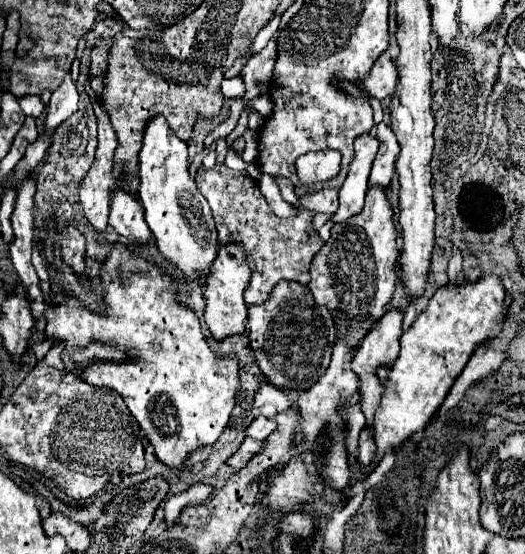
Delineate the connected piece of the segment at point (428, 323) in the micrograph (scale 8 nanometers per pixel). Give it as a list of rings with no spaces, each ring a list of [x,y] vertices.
[[[496,274],[482,276],[476,282],[446,284],[436,290],[428,310],[402,334],[402,350],[394,366],[378,370],[386,384],[374,418],[374,440],[378,446],[376,464],[388,448],[396,448],[428,424],[476,346],[486,344],[502,332],[506,312],[506,290]]]

